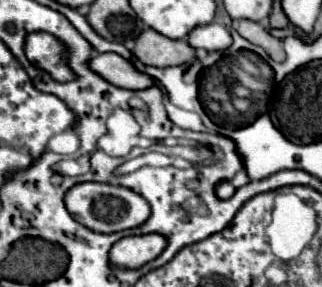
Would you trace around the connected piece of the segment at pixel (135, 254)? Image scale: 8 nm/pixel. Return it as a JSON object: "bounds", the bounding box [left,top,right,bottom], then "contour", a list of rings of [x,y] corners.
{"bounds":[110,235,168,269],"contour":[[[134,235],[134,237],[124,237],[114,247],[110,249],[110,261],[116,267],[126,267],[126,269],[136,269],[142,267],[144,263],[156,259],[168,241],[164,235]]]}

